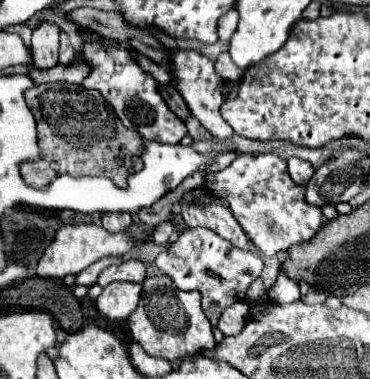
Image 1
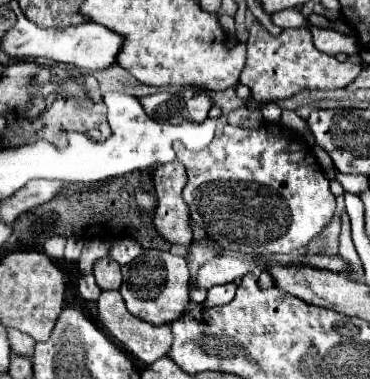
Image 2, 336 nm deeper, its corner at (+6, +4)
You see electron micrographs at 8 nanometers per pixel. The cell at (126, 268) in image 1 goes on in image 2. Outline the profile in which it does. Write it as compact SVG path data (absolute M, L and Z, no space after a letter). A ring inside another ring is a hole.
M119 239L111 243L111 257L119 263L119 265L127 265L131 263L137 255L141 255L141 245L135 239Z

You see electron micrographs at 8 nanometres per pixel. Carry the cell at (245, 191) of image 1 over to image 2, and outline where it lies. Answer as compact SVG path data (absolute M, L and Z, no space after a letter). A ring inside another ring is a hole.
M225 123L215 131L213 141L199 153L185 149L181 143L175 143L173 147L177 159L187 169L189 181L183 189L183 199L189 205L191 221L225 251L237 251L243 255L295 253L317 237L335 213L335 195L329 191L329 179L325 177L313 149L303 143L299 133L283 123L261 123L255 129Z

